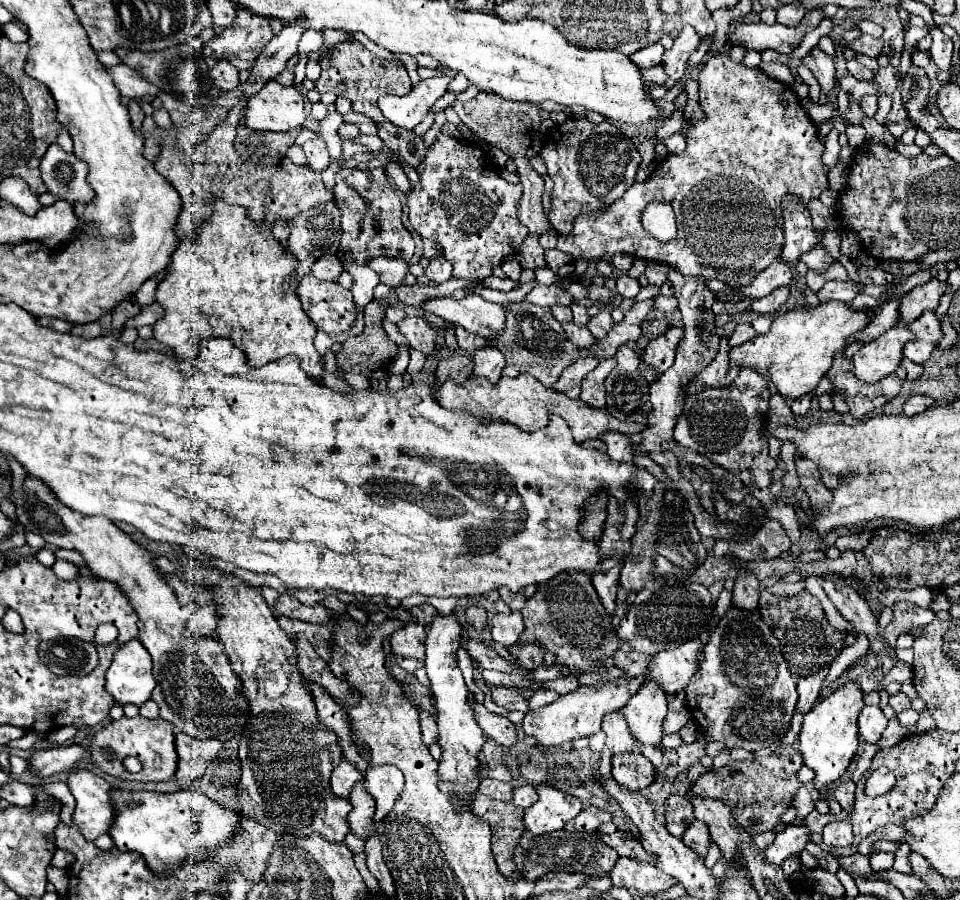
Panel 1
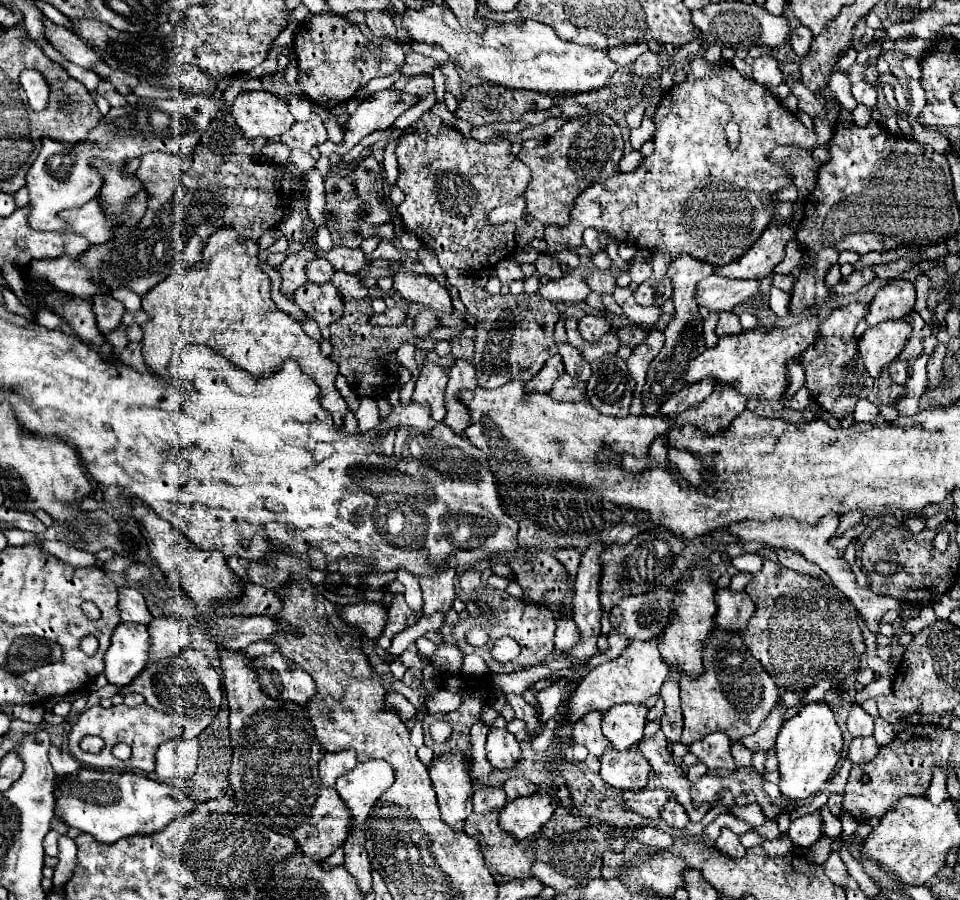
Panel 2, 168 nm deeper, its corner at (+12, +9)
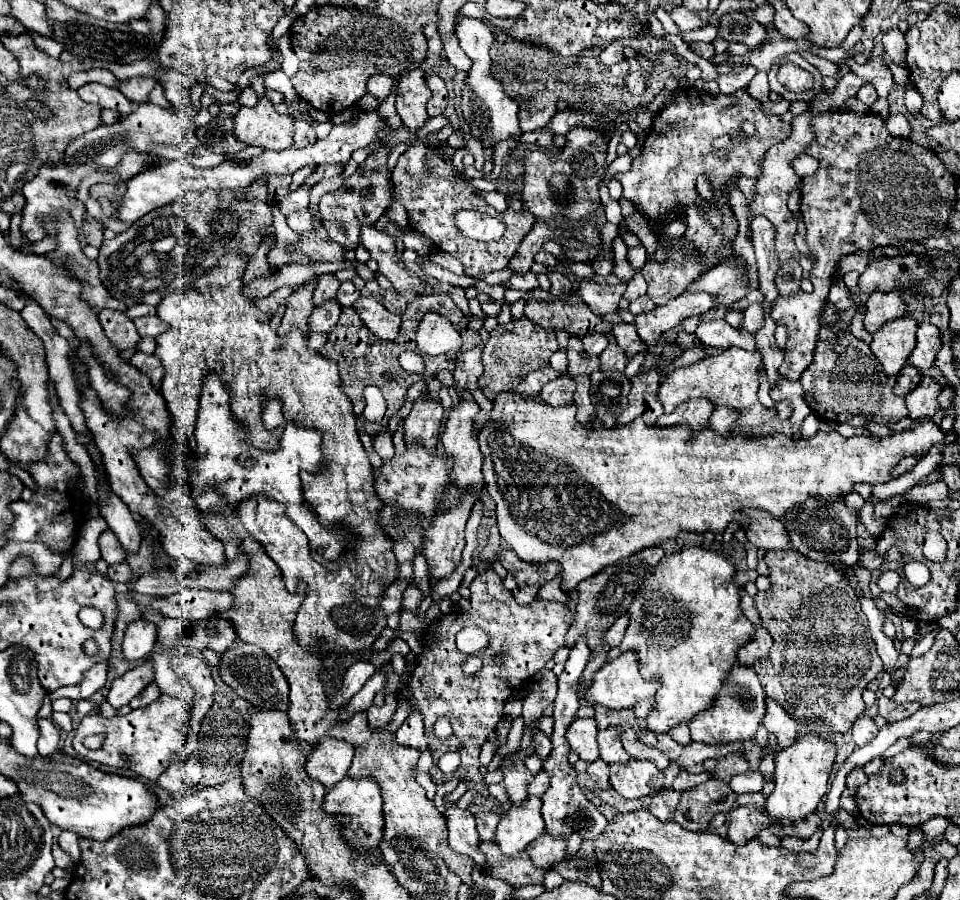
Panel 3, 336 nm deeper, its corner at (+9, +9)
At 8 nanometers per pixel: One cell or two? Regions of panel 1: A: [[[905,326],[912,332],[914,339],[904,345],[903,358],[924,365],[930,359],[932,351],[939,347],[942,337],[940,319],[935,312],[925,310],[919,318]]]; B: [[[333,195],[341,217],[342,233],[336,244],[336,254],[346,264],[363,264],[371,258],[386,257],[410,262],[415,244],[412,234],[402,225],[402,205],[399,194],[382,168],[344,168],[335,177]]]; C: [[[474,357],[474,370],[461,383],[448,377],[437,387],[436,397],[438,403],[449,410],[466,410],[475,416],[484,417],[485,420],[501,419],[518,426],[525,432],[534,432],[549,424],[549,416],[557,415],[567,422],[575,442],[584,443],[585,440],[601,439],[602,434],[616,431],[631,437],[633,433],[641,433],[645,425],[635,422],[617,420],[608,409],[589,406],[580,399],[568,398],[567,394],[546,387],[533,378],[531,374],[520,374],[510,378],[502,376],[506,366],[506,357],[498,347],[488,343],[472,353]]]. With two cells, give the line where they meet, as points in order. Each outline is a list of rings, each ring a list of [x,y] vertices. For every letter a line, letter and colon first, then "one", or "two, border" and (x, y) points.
A: one
B: one
C: two, border (472, 375), (484, 376), (491, 382), (496, 382), (501, 375)

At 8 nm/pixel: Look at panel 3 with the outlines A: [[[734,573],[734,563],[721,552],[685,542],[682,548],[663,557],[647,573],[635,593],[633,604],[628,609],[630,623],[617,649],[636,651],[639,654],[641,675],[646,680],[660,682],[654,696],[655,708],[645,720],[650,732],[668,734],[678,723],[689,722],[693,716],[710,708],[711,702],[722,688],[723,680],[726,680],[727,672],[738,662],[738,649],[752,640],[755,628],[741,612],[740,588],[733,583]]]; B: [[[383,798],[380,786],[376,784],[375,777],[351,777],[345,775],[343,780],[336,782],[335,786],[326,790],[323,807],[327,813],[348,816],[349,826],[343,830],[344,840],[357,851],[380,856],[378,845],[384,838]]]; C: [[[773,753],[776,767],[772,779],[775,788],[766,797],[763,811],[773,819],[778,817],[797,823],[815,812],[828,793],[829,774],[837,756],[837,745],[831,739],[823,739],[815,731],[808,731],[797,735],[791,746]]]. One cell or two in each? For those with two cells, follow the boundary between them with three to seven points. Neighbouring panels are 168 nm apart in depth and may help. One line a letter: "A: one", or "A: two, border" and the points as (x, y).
A: one
B: one
C: one

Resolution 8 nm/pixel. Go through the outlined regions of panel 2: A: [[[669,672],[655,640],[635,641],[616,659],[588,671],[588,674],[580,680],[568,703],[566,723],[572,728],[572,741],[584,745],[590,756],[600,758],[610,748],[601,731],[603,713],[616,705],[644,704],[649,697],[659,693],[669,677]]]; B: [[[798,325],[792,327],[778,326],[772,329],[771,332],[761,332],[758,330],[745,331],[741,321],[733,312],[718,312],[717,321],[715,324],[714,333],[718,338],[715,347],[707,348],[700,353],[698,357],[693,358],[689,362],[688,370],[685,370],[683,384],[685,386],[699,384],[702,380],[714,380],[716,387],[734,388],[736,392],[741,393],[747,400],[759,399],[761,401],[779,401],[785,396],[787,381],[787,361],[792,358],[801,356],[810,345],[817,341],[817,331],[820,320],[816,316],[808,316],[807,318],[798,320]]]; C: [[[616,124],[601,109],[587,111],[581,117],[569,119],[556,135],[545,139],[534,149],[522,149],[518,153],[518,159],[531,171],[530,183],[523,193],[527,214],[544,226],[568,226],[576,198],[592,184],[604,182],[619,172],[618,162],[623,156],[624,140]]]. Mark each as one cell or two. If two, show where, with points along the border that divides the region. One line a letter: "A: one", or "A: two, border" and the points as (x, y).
A: two, border (602, 713), (591, 710), (570, 725)
B: two, border (745, 332), (741, 332), (738, 335), (720, 336), (718, 338)
C: one

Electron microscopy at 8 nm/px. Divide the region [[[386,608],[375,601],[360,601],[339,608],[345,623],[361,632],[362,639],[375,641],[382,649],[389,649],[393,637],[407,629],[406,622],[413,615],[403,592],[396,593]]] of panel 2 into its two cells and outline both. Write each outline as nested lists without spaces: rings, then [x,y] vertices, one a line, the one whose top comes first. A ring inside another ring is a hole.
[[[403,592],[396,593],[390,603],[390,607],[387,608],[387,622],[381,637],[377,638],[376,643],[382,649],[389,649],[393,637],[407,629],[406,622],[409,617],[413,615],[412,609],[406,603]]]
[[[360,601],[339,608],[345,623],[361,632],[362,639],[375,641],[381,637],[387,622],[387,608],[375,601]]]

